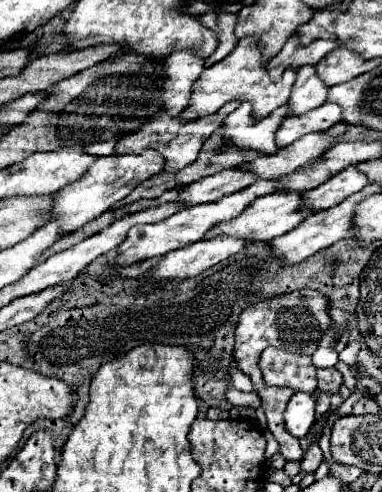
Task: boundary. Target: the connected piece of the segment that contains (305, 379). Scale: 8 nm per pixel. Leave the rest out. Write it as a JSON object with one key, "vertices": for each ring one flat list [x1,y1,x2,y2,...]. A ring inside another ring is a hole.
{"vertices":[[265,348,261,354,261,370,263,380,269,386,283,386,309,394,317,388,317,370,309,356,285,352,279,348]]}

